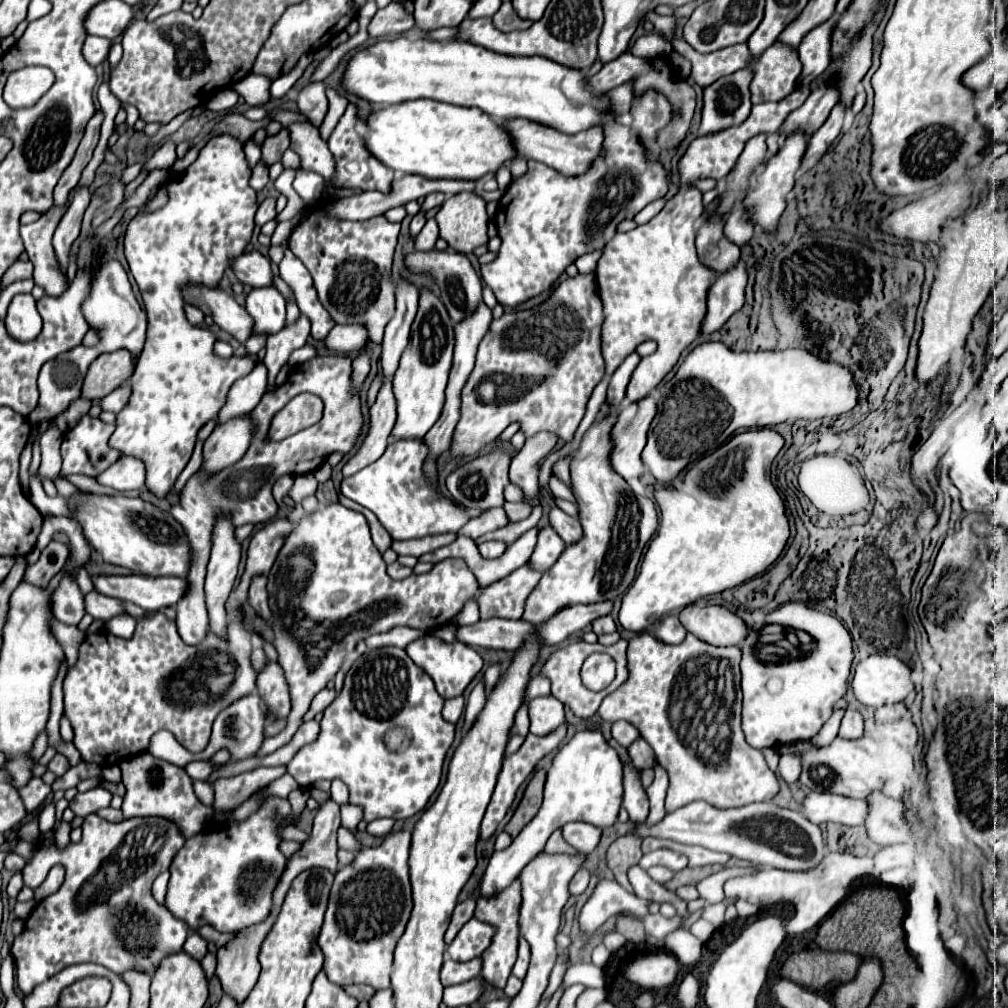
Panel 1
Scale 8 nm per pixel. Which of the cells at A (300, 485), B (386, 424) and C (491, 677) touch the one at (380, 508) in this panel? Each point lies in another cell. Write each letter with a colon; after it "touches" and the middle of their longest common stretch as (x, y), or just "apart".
A: apart
B: touches (370, 463)
C: apart

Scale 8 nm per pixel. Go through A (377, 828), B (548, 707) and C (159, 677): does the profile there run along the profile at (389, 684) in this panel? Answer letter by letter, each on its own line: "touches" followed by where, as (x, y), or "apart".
A: touches (382, 817)
B: apart
C: apart

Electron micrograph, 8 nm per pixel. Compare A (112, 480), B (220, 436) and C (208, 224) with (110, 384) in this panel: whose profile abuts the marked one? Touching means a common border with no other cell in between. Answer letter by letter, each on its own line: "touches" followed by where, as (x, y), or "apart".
A: apart
B: apart
C: touches (134, 371)

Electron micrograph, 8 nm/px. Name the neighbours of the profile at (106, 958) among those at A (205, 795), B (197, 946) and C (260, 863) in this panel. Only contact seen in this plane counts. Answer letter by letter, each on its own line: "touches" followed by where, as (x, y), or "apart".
A: apart
B: touches (184, 941)
C: touches (177, 917)

